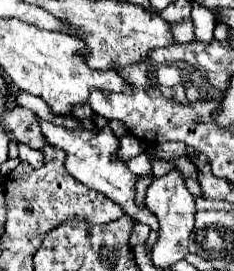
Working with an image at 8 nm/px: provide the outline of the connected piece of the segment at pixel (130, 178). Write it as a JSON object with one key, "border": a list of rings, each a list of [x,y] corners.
{"border":[[[36,119],[40,125],[40,133],[42,137],[62,149],[66,153],[66,171],[82,181],[86,187],[92,187],[104,195],[108,195],[114,203],[122,205],[122,211],[134,219],[138,219],[140,223],[150,225],[154,231],[158,229],[158,221],[154,219],[154,215],[150,215],[150,211],[146,211],[146,207],[138,207],[134,203],[134,185],[136,185],[136,175],[118,159],[114,159],[114,151],[118,147],[118,137],[110,131],[110,127],[98,127],[98,133],[92,133],[92,121],[88,119],[80,119],[78,127],[74,127],[72,131],[66,127],[56,127],[54,123],[46,121],[46,119]]]}

